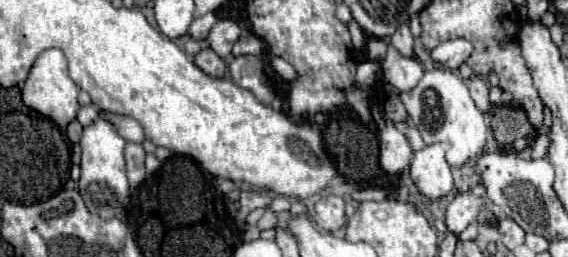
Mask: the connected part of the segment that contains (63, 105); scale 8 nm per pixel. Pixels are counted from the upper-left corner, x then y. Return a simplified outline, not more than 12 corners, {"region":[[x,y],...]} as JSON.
{"region":[[44,50],[22,100],[58,126],[80,110],[60,50]]}

